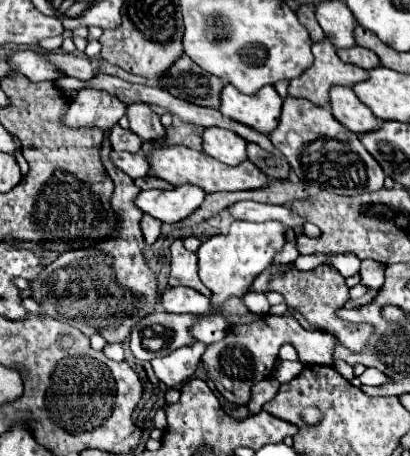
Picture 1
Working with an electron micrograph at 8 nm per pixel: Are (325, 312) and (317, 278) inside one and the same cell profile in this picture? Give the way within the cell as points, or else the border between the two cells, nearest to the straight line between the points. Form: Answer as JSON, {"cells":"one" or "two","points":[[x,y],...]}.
{"cells":"one","points":[[315,296]]}

